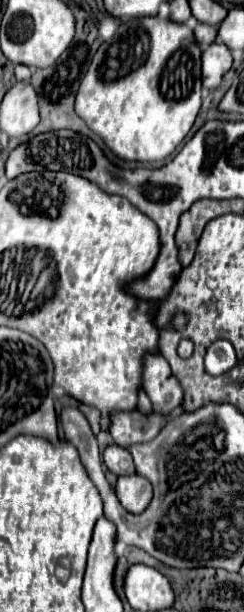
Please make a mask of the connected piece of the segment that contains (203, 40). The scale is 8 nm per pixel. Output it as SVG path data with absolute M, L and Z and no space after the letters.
M198 23L198 25L194 27L194 39L196 39L196 43L198 43L200 49L206 49L206 47L216 39L216 27Z

